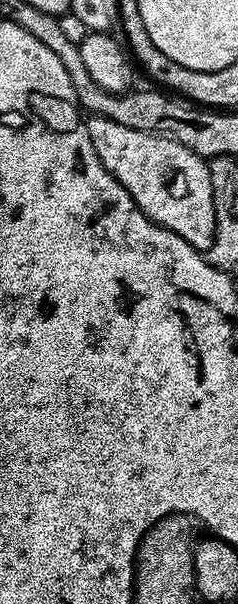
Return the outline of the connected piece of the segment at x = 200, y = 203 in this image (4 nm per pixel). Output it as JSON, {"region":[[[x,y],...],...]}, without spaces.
{"region":[[[93,116],[85,122],[85,127],[87,136],[91,136],[91,148],[95,148],[103,168],[127,188],[141,211],[156,226],[183,236],[191,248],[208,252],[217,227],[208,161],[162,134],[123,128],[123,124],[115,124],[115,120]]]}

